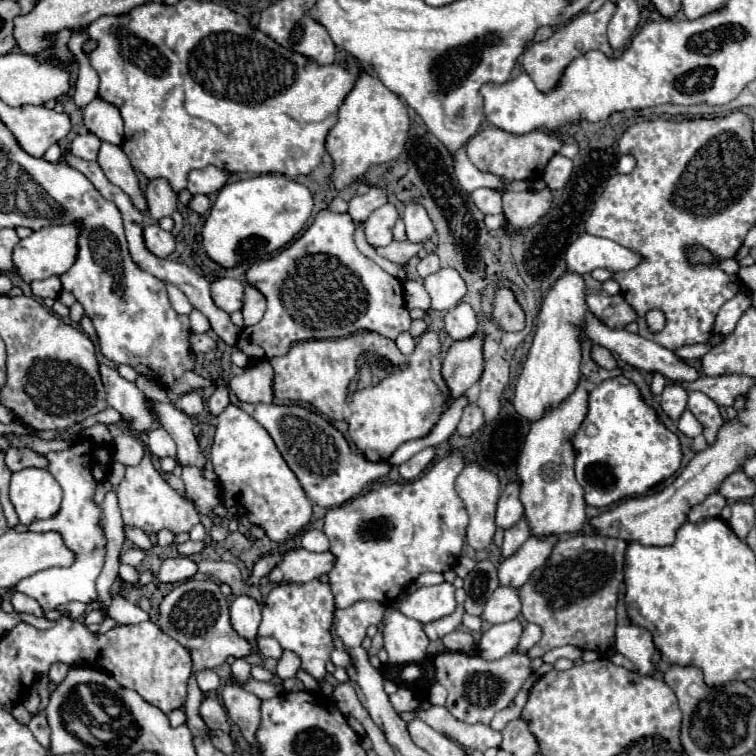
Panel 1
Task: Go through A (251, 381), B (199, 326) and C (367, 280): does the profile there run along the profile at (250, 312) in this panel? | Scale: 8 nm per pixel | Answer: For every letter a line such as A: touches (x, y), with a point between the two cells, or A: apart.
A: apart
B: apart
C: touches (262, 295)

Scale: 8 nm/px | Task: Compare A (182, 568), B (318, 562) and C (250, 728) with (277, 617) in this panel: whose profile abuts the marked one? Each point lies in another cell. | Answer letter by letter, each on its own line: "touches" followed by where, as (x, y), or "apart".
A: apart
B: touches (296, 582)
C: apart

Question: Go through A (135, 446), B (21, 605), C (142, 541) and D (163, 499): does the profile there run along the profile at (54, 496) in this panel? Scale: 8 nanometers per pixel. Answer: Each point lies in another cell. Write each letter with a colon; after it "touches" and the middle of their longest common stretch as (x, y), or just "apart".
A: apart
B: apart
C: apart
D: apart

